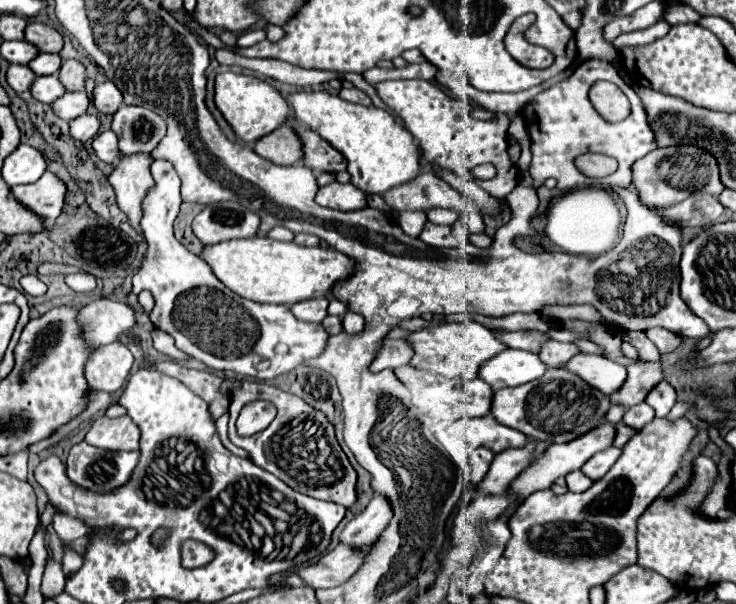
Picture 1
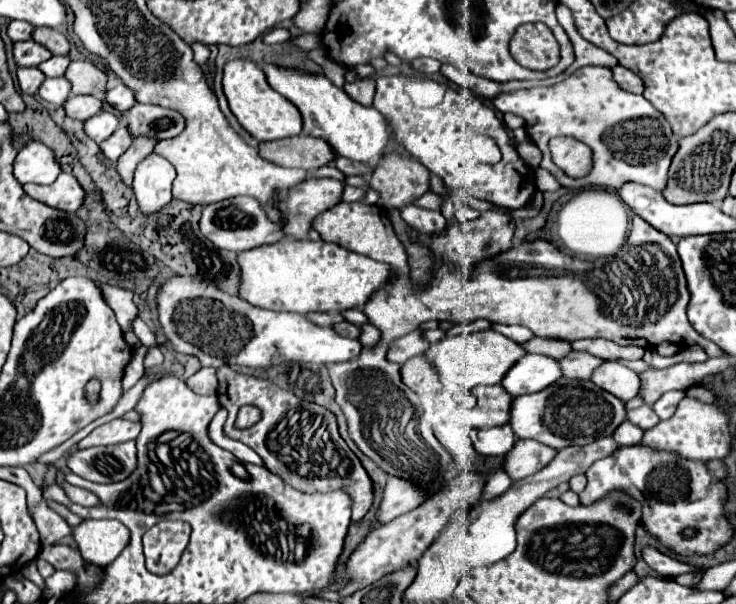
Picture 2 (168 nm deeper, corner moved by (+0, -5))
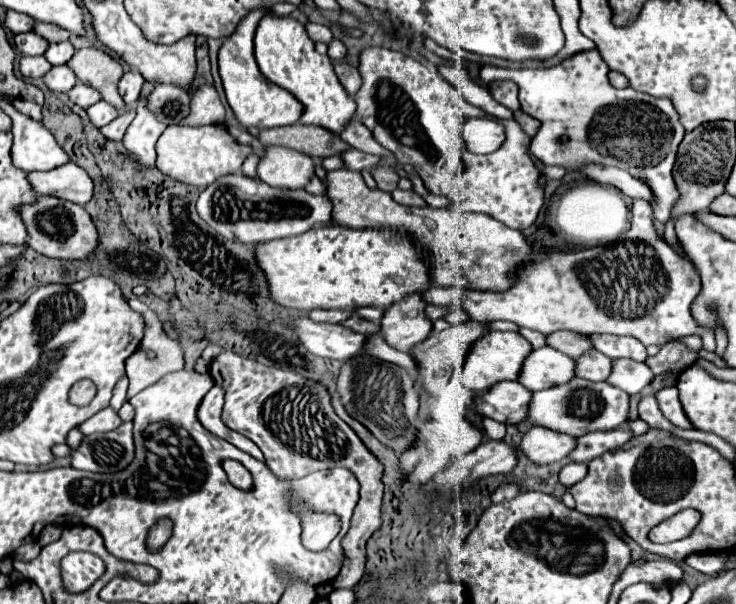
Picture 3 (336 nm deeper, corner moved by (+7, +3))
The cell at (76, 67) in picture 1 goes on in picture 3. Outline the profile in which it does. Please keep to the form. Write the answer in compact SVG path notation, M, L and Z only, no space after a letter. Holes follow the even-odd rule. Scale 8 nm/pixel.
M81 48L73 54L67 66L75 72L79 82L97 88L105 102L113 104L119 112L125 110L125 102L117 92L117 82L123 76L123 66L115 58L103 50Z

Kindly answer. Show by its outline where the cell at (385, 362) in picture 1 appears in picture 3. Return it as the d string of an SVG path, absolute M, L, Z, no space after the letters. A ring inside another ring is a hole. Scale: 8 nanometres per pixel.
M409 294L389 306L381 318L381 336L399 352L411 350L431 332L431 320L425 316L425 302L419 294Z

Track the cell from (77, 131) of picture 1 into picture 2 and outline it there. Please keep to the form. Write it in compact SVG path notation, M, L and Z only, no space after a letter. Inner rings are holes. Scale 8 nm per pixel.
M102 110L102 112L98 112L96 116L92 116L90 120L86 120L84 130L86 130L86 134L88 134L94 142L100 144L102 140L106 140L108 136L114 134L114 130L118 128L118 124L120 124L120 120L118 120L116 114L112 114L110 110Z

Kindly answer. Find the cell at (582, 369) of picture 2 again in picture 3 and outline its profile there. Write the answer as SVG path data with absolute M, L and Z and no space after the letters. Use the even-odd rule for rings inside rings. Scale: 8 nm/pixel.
M597 350L585 352L585 356L579 356L575 364L577 364L577 376L591 382L605 380L611 372L611 358L607 358Z

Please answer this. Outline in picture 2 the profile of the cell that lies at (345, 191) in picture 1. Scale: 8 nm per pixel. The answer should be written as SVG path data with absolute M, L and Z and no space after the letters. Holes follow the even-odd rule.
M308 176L304 182L290 188L286 200L286 234L300 240L307 239L310 222L340 202L342 186L342 182L332 178Z

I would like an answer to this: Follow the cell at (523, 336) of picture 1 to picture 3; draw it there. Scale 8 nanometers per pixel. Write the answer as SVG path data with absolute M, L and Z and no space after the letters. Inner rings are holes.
M553 332L547 336L547 346L565 352L571 358L579 358L583 352L591 350L589 338L577 332Z

